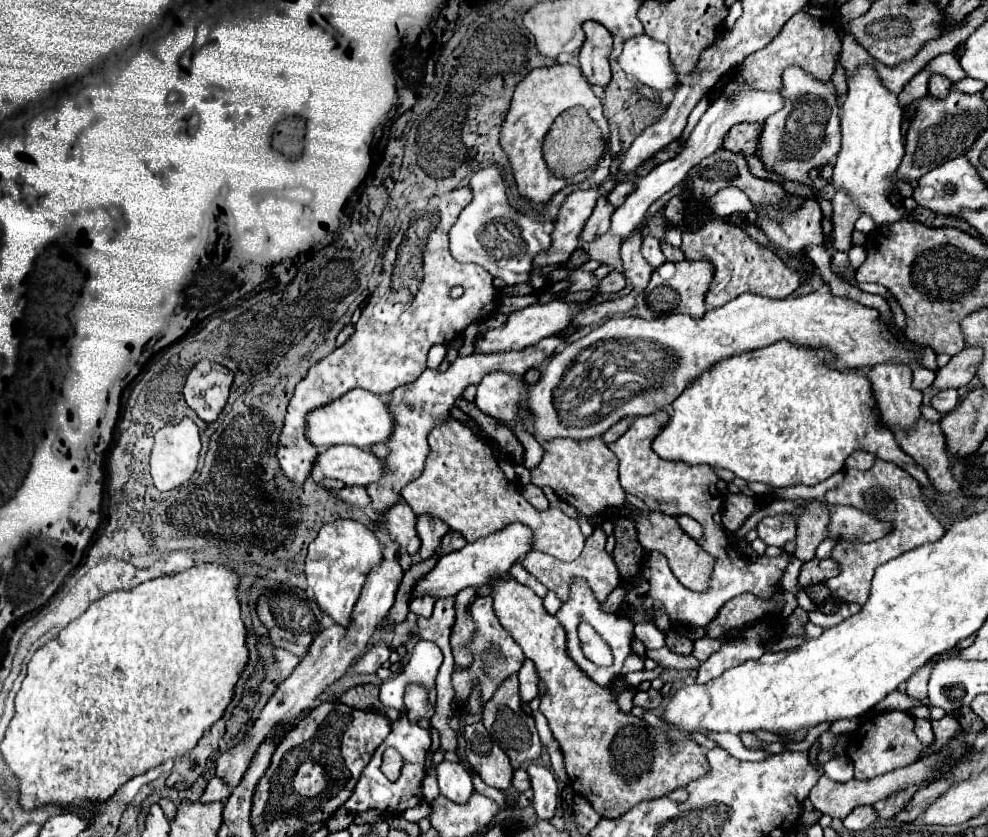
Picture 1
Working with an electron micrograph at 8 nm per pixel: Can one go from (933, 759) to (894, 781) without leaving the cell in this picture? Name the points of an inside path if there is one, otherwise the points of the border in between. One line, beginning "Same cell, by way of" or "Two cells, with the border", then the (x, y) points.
Same cell, by way of (915, 774)

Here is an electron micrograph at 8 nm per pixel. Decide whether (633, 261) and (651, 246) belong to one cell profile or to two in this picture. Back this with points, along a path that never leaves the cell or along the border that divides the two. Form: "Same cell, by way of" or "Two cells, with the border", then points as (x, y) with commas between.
Two cells, with the border (643, 237), (641, 252), (644, 256), (644, 259), (648, 261), (648, 263), (652, 266), (653, 270)

